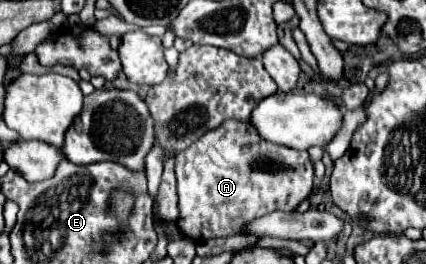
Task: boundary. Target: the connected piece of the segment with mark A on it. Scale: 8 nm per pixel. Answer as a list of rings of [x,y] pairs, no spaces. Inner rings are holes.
[[[228,119],[176,155],[176,179],[180,197],[178,229],[186,239],[200,243],[210,237],[230,237],[246,221],[276,209],[296,209],[312,193],[314,167],[308,151],[266,143],[246,121]]]

